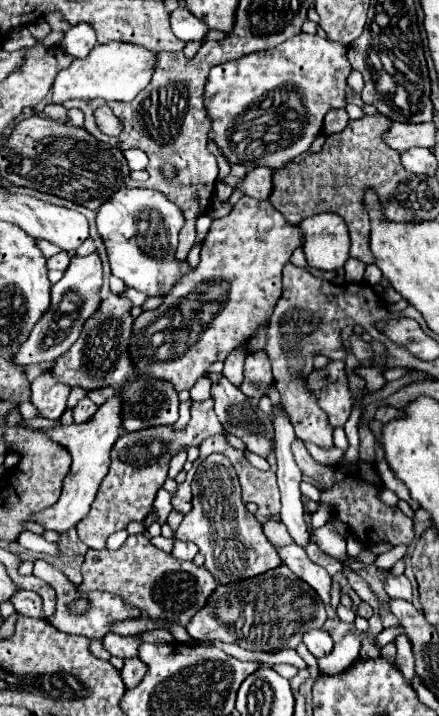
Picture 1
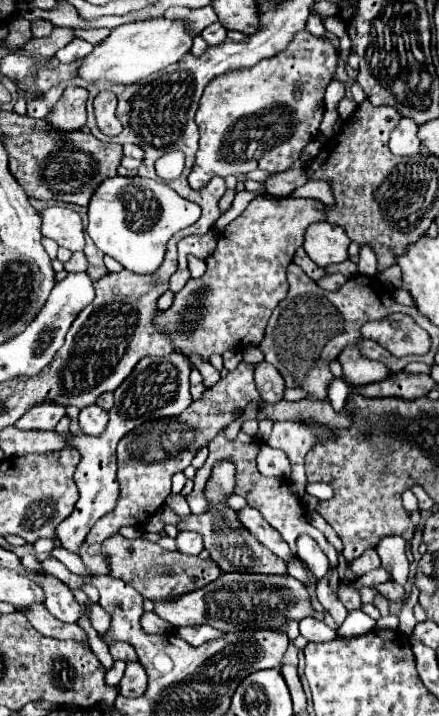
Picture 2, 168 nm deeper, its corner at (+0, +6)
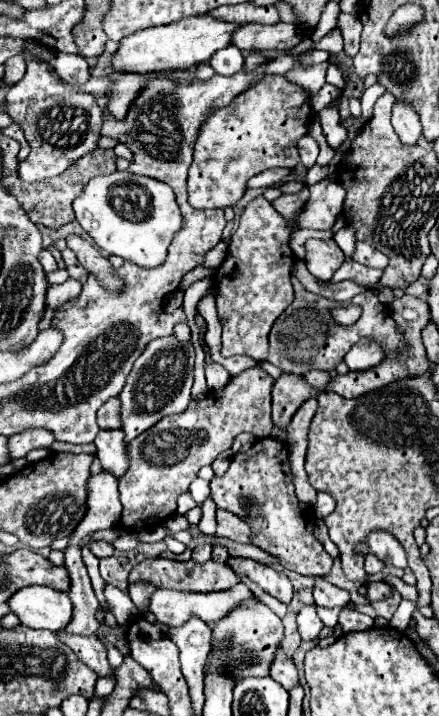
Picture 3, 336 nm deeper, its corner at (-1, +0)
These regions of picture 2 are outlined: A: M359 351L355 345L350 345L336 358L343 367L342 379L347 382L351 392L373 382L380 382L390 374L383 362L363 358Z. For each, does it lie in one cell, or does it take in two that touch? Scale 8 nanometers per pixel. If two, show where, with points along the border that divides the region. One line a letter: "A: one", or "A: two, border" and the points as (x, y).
A: one

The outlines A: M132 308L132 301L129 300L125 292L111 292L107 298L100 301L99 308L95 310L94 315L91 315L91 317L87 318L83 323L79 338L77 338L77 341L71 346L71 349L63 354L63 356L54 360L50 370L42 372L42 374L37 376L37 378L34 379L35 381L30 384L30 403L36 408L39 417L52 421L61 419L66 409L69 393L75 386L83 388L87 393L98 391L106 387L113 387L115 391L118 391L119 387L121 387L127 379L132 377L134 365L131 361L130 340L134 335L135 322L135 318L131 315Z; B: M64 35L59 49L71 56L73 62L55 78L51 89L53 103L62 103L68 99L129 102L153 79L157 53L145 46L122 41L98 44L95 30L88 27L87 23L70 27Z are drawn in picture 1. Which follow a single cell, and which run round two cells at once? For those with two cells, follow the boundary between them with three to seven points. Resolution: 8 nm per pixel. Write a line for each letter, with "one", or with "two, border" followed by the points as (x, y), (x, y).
A: two, border (50, 370), (60, 382), (70, 389)
B: two, border (98, 44), (84, 57), (73, 59)

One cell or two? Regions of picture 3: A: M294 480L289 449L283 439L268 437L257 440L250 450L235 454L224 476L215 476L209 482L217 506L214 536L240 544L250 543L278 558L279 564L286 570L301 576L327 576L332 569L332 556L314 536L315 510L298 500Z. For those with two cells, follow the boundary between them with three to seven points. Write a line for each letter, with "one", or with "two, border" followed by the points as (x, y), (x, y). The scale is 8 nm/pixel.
A: two, border (217, 509), (227, 509), (242, 519), (250, 528), (250, 542)

